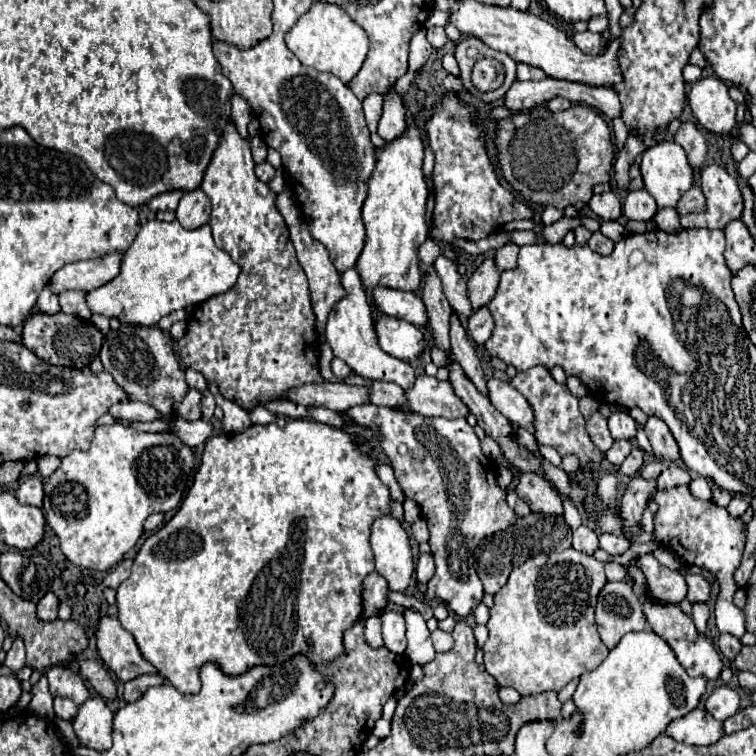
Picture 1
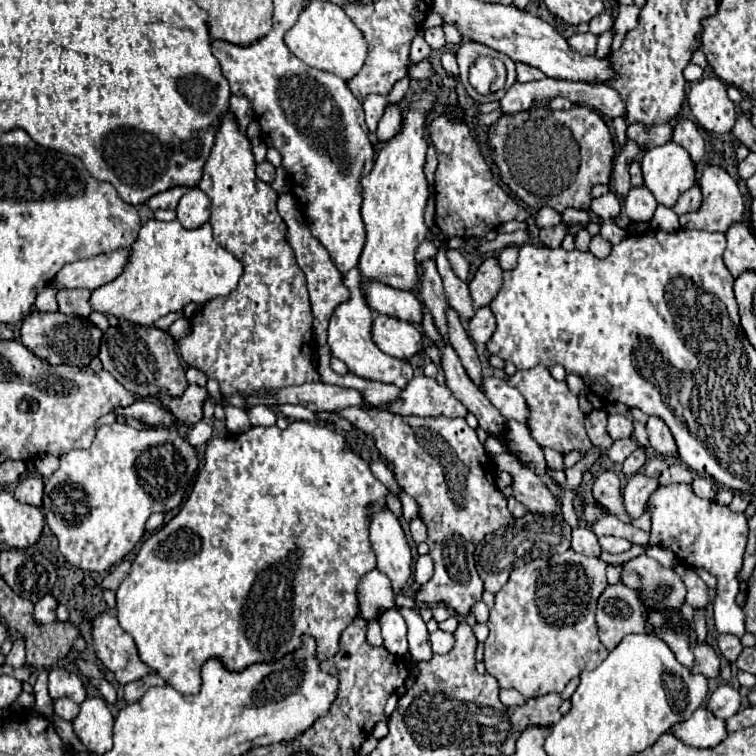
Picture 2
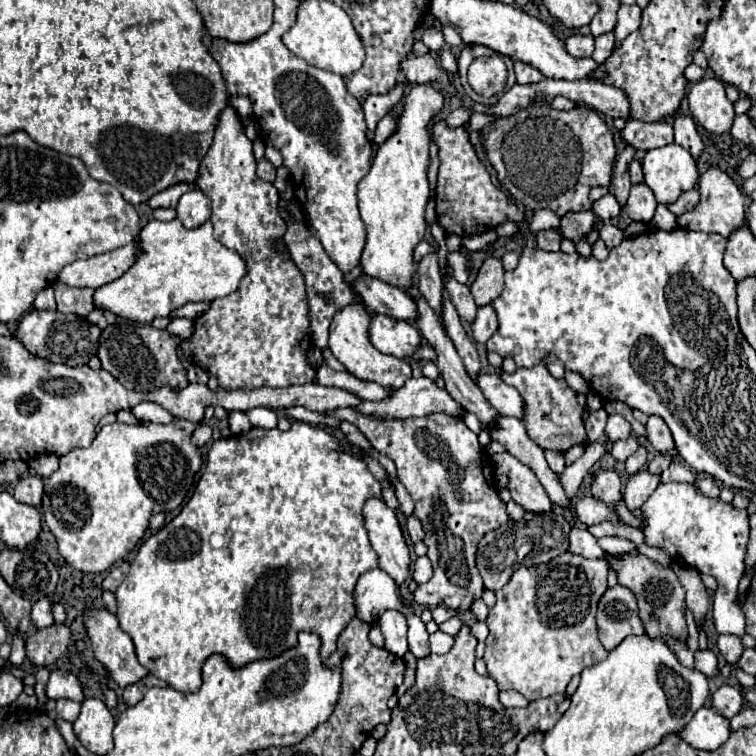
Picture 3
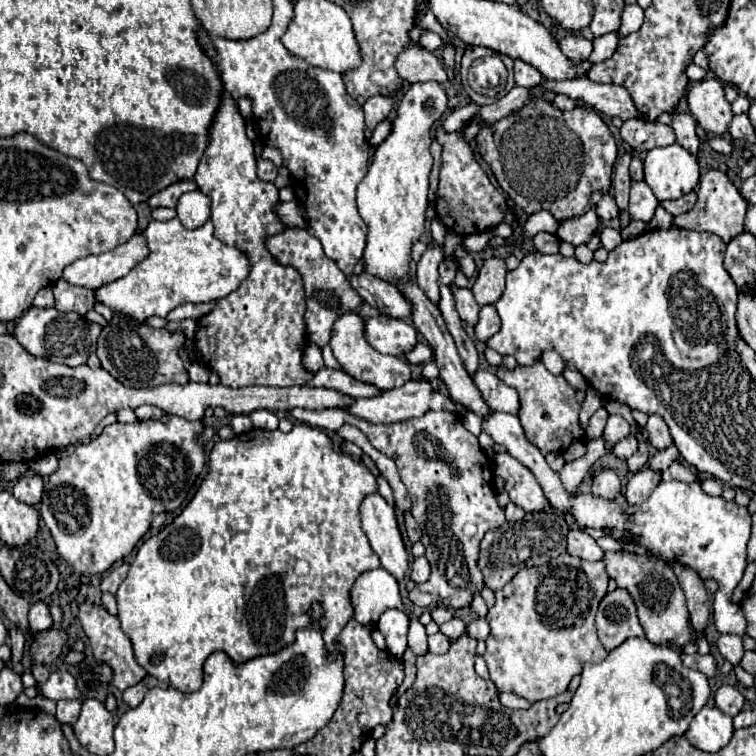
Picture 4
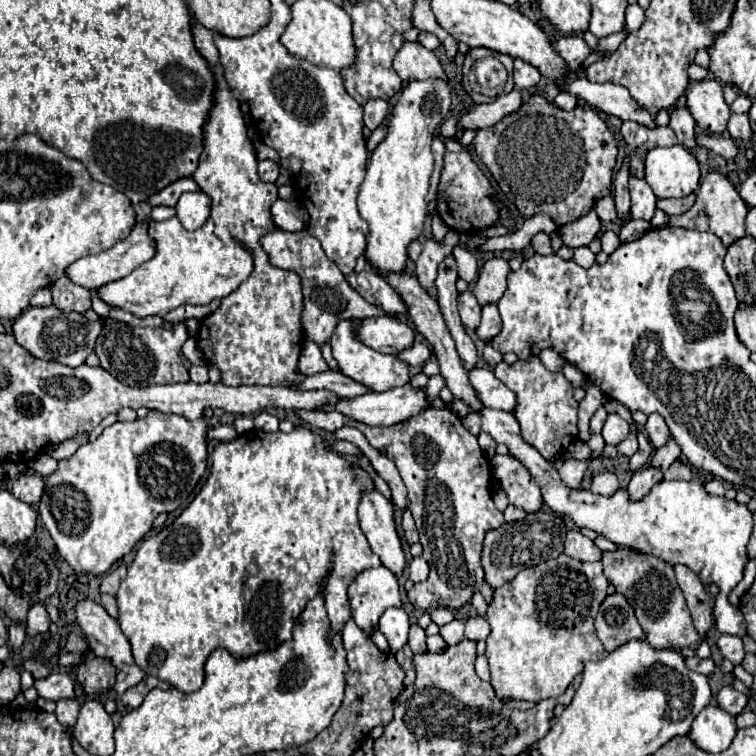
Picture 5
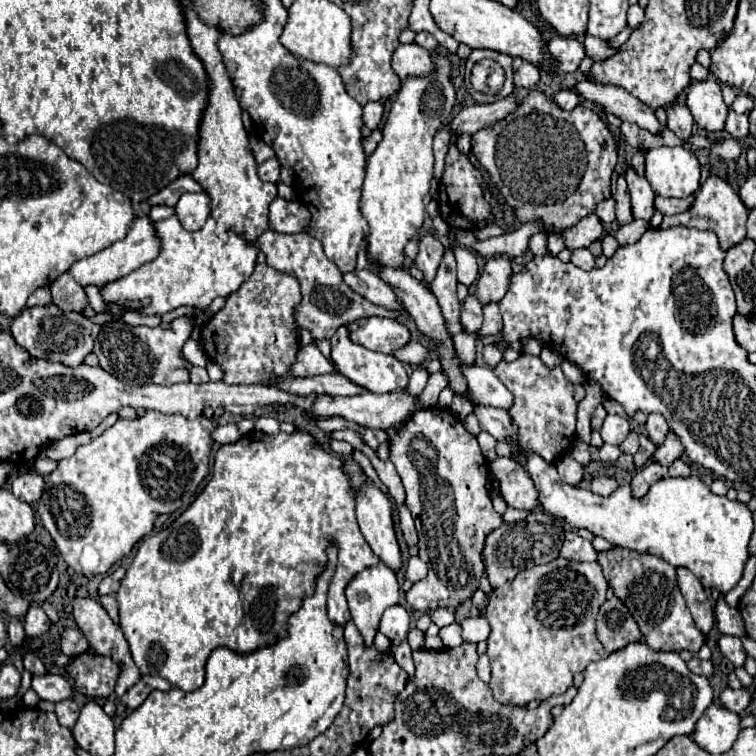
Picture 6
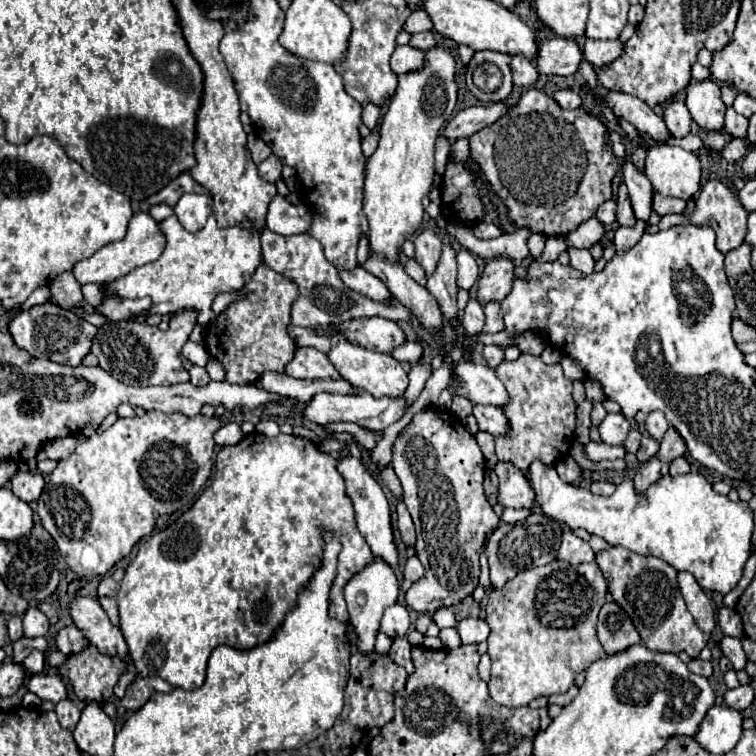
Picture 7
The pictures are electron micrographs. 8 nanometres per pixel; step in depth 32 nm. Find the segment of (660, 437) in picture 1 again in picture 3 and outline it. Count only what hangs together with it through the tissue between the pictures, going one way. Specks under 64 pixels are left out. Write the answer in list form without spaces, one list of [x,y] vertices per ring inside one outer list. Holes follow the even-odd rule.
[[[650,416],[648,424],[646,424],[646,432],[648,432],[648,442],[652,444],[652,448],[656,452],[674,450],[672,434],[668,432],[668,426],[664,424],[664,420],[660,420],[660,416]]]

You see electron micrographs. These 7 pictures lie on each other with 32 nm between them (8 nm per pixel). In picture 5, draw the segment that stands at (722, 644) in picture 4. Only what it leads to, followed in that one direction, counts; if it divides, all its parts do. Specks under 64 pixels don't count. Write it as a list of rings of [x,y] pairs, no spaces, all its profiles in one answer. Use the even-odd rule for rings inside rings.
[[[722,634],[718,638],[718,648],[720,648],[720,654],[730,660],[734,666],[742,664],[744,660],[744,646],[742,646],[742,638],[740,636],[730,636],[730,634]]]

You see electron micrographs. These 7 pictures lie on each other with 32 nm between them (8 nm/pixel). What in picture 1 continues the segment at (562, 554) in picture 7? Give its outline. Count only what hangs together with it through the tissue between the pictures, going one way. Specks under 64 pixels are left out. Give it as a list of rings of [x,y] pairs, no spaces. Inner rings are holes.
[[[580,526],[578,530],[574,530],[574,542],[572,546],[580,552],[586,552],[586,554],[594,554],[598,550],[598,534],[588,528],[588,526]]]

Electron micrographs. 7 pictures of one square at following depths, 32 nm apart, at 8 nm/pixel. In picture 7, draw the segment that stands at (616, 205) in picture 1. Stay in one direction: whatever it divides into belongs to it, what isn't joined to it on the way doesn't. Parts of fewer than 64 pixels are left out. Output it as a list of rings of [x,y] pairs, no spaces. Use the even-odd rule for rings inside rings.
[[[606,200],[604,204],[600,204],[600,208],[596,210],[596,218],[604,226],[610,226],[616,220],[616,202],[614,200]]]

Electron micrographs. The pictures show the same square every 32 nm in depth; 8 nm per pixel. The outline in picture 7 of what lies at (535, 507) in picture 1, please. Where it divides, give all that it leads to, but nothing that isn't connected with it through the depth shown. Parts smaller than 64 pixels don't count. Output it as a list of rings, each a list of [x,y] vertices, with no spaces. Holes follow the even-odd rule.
[[[496,462],[492,468],[500,480],[498,502],[506,508],[532,508],[534,506],[534,488],[526,474],[516,468],[512,462]]]

